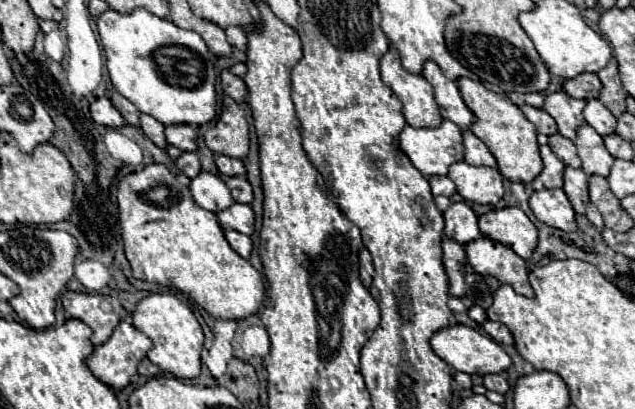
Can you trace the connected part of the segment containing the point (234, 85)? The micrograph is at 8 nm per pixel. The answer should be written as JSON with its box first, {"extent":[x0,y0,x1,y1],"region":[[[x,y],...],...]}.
{"extent":[220,70,246,104],"region":[[[224,70],[224,72],[220,74],[220,78],[222,78],[224,94],[232,96],[238,104],[244,102],[244,98],[246,98],[246,84],[244,84],[244,80],[238,78],[238,76],[234,76],[234,74],[228,72],[228,70]]]}

